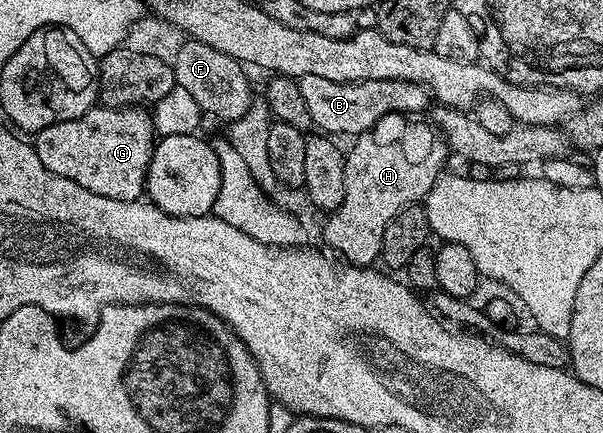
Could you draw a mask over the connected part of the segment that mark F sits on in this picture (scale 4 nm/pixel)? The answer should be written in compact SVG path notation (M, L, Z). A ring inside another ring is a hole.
M187 38L176 57L171 61L172 70L175 71L175 81L177 86L185 89L195 101L198 102L203 114L224 119L226 123L238 120L246 113L254 100L254 94L250 89L250 83L246 77L247 70L239 61L225 52L218 51L217 48L210 47L209 44L202 43L200 40Z

